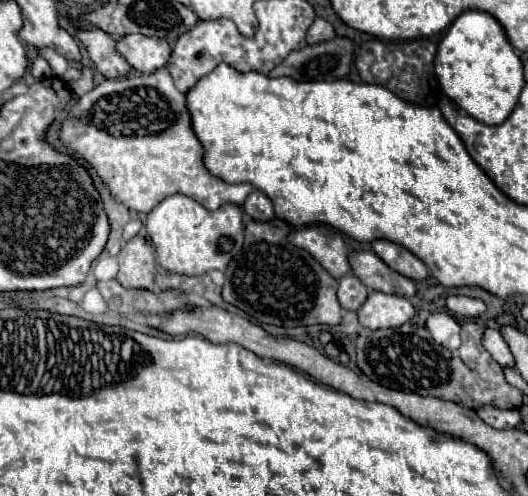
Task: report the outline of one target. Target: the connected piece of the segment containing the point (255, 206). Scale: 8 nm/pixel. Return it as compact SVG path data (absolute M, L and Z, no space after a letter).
M254 191L246 203L244 203L244 211L256 219L256 221L270 221L274 217L274 207L272 201L262 193L262 191Z

